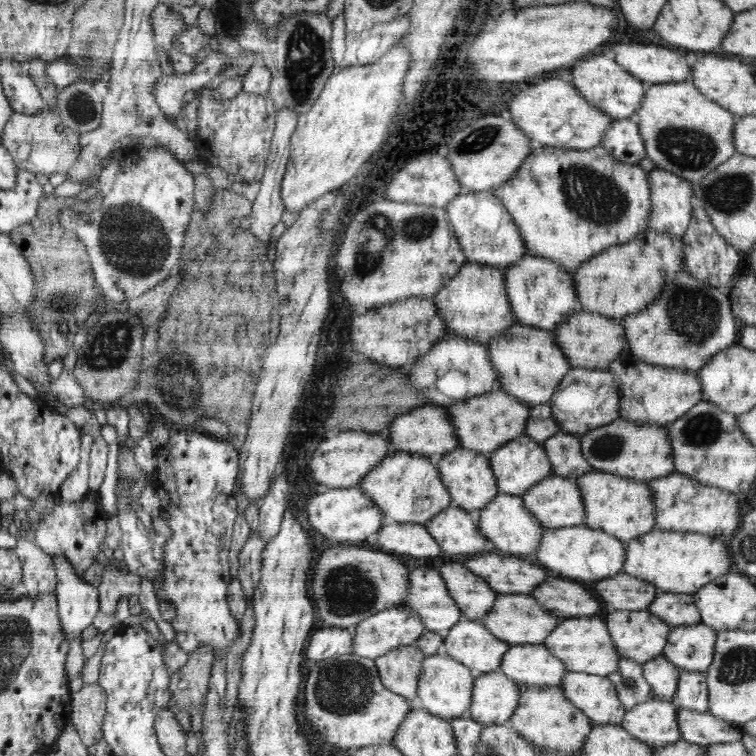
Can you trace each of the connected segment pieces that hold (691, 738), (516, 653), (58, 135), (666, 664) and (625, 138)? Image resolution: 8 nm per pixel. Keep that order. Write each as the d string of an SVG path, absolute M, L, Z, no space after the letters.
M682 707L677 710L677 725L682 739L704 747L741 742L741 738L747 734L742 724L726 722L710 712L699 713Z
M535 644L510 646L500 671L522 687L551 687L560 684L567 670L543 644Z
M43 109L36 115L14 113L13 117L10 117L3 130L3 145L13 156L14 164L18 169L48 177L51 174L68 172L80 152L79 136L70 128L60 132L60 123L59 115L47 109Z
M663 654L642 665L644 678L651 686L652 697L672 700L681 670L664 658Z
M634 118L613 121L604 133L601 145L618 162L636 165L647 157L637 121Z

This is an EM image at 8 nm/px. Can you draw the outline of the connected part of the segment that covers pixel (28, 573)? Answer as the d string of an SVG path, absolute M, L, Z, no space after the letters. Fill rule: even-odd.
M18 536L13 549L21 562L24 593L32 596L55 594L57 576L51 557L35 542L21 536Z

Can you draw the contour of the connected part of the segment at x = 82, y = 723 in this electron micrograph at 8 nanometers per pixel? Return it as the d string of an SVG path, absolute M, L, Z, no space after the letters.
M97 683L84 684L79 691L72 693L70 722L75 726L78 736L81 738L82 744L86 747L96 744L103 736L103 720L106 708L106 693L104 689Z

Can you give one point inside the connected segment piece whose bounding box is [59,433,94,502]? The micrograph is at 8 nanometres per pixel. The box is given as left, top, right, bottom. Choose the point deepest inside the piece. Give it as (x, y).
(74, 488)

